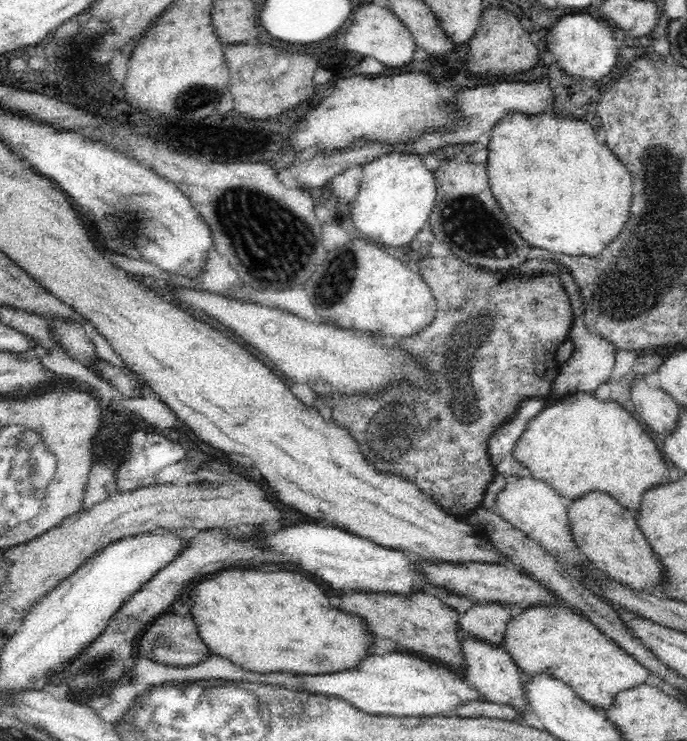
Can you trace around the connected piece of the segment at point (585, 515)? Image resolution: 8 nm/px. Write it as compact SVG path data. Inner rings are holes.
M592 490L570 502L567 524L575 544L588 557L590 564L607 578L625 584L632 590L659 593L662 576L658 556L650 548L642 529L638 528L636 511L626 509L605 491Z

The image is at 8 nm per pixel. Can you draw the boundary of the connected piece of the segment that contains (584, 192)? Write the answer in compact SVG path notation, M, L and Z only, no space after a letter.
M512 111L510 114L504 114L504 118L500 118L490 135L487 164L444 160L439 169L433 172L437 187L437 200L434 202L434 208L427 221L432 226L434 236L440 242L446 242L452 254L458 254L458 258L462 258L462 261L474 267L485 268L486 271L510 272L527 261L531 247L541 248L550 253L595 258L595 255L600 254L622 232L630 216L630 200L633 196L632 177L618 156L608 150L605 144L604 146L600 144L597 132L592 129L589 122L576 120L572 116L560 116L560 114L518 114L517 111Z

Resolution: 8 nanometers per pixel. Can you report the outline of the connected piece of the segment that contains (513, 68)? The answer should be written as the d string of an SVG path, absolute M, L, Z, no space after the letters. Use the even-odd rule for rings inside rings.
M486 6L474 36L467 42L468 52L467 68L471 74L491 77L495 80L502 74L513 76L532 70L536 64L541 63L543 54L541 42L530 34L530 29L524 20L512 14L512 10L504 10L504 6Z

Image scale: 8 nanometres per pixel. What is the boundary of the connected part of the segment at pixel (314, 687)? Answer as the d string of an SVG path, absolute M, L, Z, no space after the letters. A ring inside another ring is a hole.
M394 651L384 656L368 656L356 670L322 676L300 676L304 688L318 694L340 696L354 708L374 716L446 716L462 718L496 718L521 722L518 709L500 703L483 700L480 692L465 679L456 676L453 670L436 666L424 658Z

